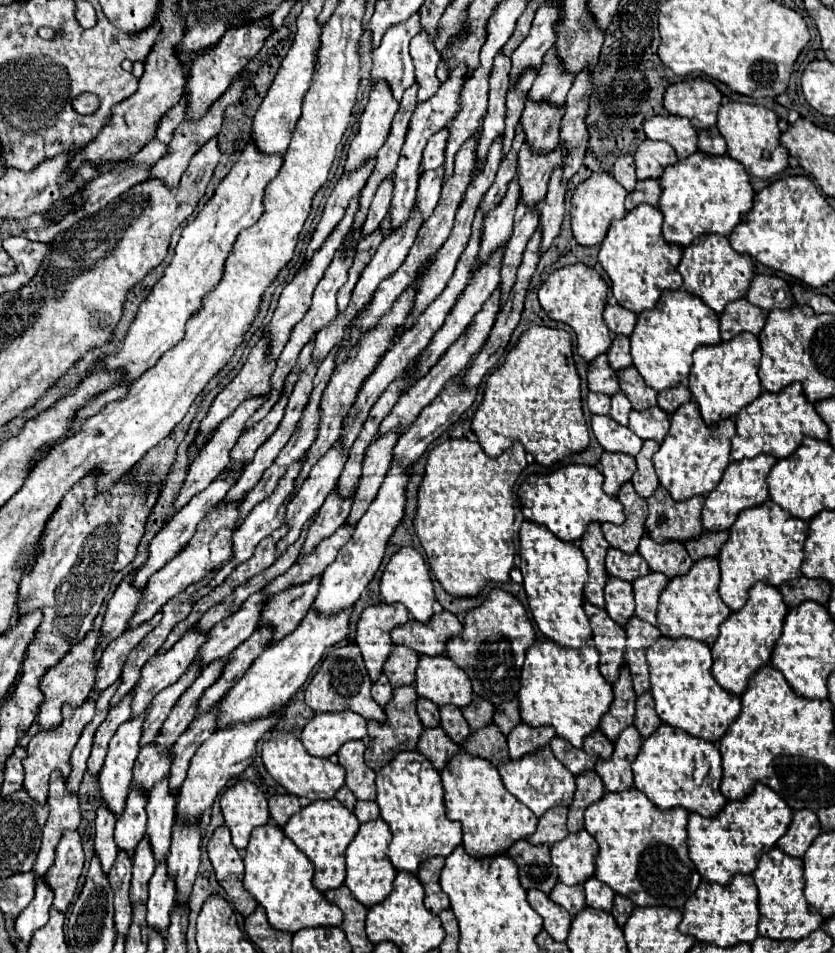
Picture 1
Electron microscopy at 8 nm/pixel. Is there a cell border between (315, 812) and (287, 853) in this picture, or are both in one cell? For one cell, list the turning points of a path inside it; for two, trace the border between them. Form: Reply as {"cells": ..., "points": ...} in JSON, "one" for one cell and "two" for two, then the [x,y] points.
{"cells":"two","points":[[282,827],[285,836],[293,844],[296,844],[297,848],[313,863],[313,884],[319,892],[324,893]]}

